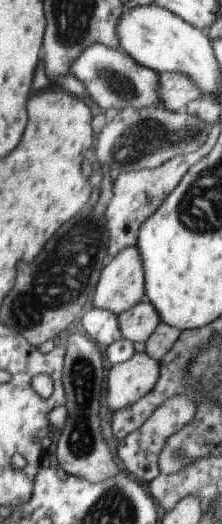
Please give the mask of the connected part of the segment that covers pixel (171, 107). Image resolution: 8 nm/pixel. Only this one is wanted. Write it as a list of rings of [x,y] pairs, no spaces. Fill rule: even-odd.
[[[182,72],[161,73],[158,93],[164,102],[164,108],[171,112],[183,112],[195,99],[206,98],[204,92],[194,80]]]

